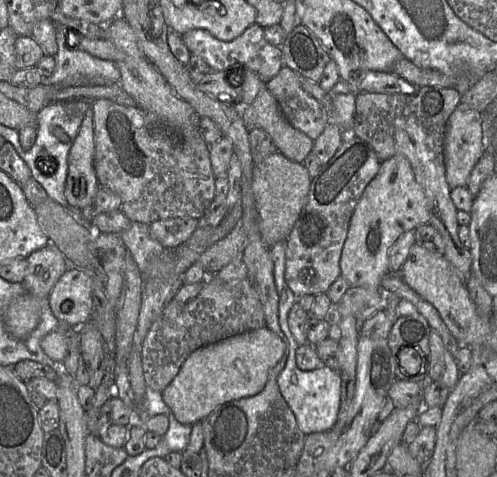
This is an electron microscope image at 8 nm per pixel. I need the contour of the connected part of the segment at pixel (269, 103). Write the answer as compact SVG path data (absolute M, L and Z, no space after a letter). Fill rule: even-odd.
M262 90L255 100L240 109L240 116L249 128L261 128L266 131L279 152L288 159L302 163L313 149L314 140L295 129L283 116L275 97L267 90Z

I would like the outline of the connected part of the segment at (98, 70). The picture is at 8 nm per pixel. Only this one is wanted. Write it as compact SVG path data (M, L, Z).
M55 23L58 50L53 73L42 78L44 85L55 85L69 78L102 78L109 83L118 83L120 72L115 61L101 59L77 47L81 36L69 27Z

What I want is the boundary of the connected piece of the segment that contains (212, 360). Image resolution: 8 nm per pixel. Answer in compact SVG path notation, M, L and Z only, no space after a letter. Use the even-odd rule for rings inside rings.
M266 327L199 347L186 358L177 375L162 391L162 399L177 421L192 426L227 402L260 393L269 371L280 361L283 352L280 337Z

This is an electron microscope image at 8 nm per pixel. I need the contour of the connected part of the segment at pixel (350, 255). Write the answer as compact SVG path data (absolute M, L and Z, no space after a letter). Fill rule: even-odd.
M400 155L383 160L378 173L364 189L351 216L340 258L341 276L350 286L380 289L382 278L389 272L389 249L401 235L428 222L427 200L421 185L416 180L409 161Z

